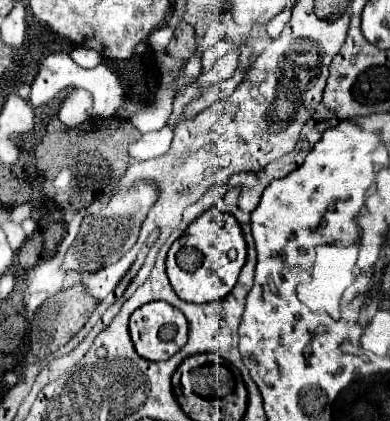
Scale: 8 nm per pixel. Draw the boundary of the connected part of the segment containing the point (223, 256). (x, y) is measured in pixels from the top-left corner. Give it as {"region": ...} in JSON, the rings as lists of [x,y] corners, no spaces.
{"region":[[[209,208],[197,218],[187,232],[173,242],[167,252],[167,276],[175,294],[193,304],[207,304],[223,300],[235,286],[237,276],[245,264],[247,246],[241,226],[227,212]]]}

